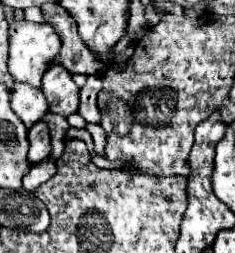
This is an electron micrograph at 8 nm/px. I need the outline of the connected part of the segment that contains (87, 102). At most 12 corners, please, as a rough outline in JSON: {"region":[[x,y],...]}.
{"region":[[89,76],[79,91],[79,115],[101,123],[97,96],[103,83]]}

